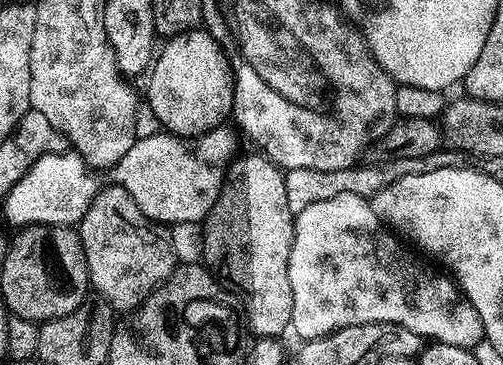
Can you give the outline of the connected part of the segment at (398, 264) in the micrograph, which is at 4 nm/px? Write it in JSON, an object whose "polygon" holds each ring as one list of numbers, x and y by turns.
{"polygon":[[339,193,339,197,307,205,307,209,294,218,293,244,289,254,292,334,297,334,298,340,304,341,318,339,351,325,394,323,411,329,426,340,456,347,472,349,482,342,485,339,483,321,475,305,465,298,456,282,448,274,432,271,427,264,420,263,404,242,397,242,401,242,398,236,378,219,372,202,363,197]]}

